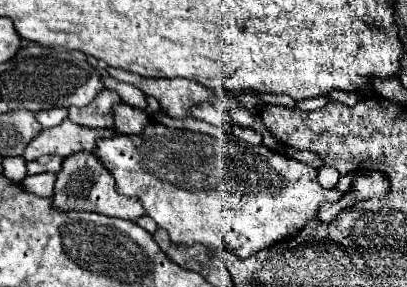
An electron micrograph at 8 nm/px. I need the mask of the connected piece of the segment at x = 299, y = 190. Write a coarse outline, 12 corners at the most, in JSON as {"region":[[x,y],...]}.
{"region":[[239,138],[97,140],[175,244],[249,258],[345,192]]}

